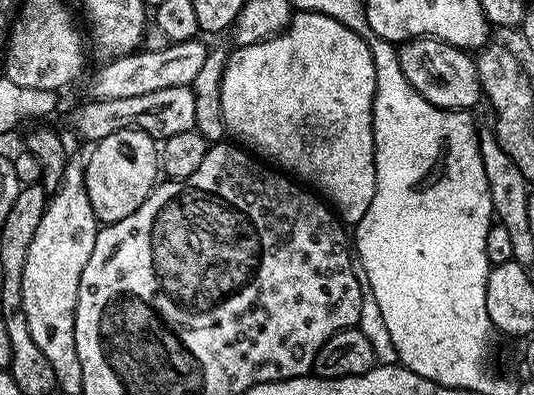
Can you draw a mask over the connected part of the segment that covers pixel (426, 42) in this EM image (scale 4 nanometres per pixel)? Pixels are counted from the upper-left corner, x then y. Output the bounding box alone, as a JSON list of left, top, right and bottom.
[398,36,482,110]

